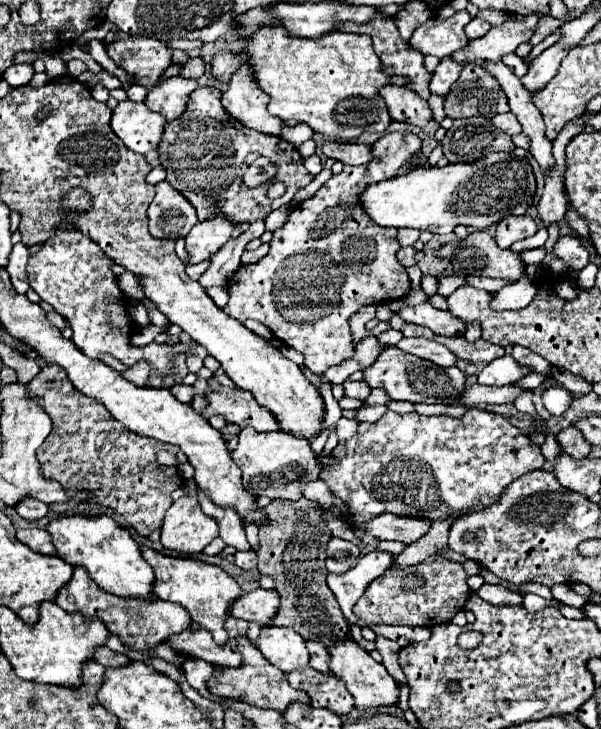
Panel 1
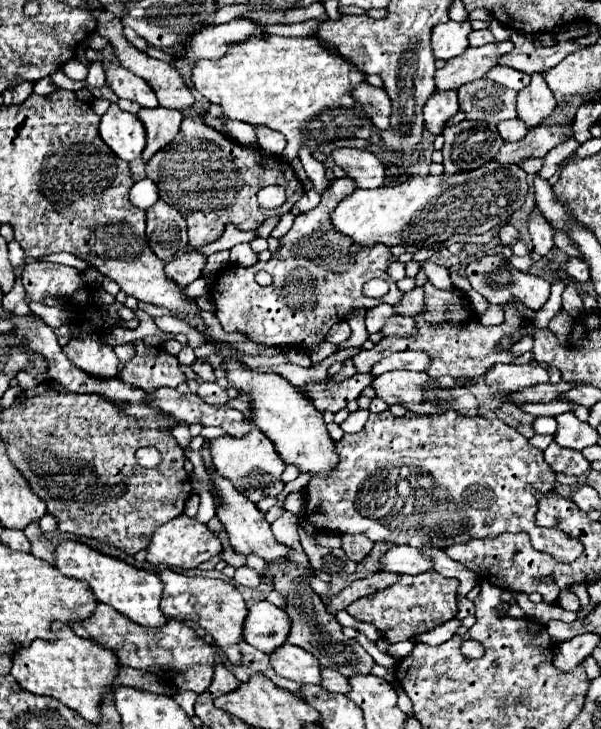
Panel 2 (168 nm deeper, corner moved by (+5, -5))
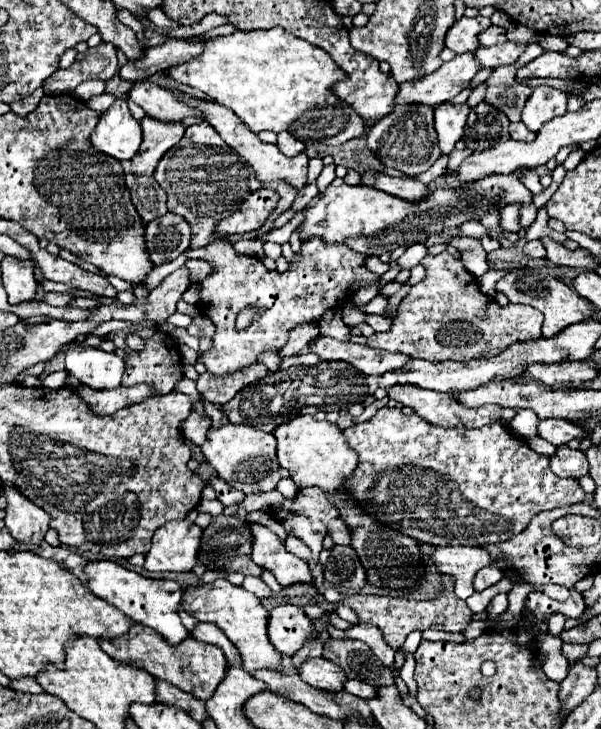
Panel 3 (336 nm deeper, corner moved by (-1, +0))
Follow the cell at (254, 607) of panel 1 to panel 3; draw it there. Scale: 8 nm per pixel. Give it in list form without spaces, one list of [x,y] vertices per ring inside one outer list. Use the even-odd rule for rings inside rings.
[[[282,604],[270,610],[268,634],[274,648],[284,656],[294,656],[310,638],[316,638],[314,622],[292,604]]]

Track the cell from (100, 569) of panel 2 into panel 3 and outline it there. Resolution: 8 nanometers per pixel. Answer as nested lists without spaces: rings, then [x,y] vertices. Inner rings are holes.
[[[108,560],[90,562],[86,566],[86,576],[90,578],[90,590],[98,598],[116,606],[132,622],[156,630],[168,644],[176,646],[190,636],[190,632],[186,630],[186,626],[182,624],[182,620],[178,616],[178,606],[180,606],[180,600],[184,594],[182,586],[178,582],[174,582],[174,580],[150,580],[150,578],[144,578],[144,576],[140,576],[132,570],[126,570],[124,566],[120,566],[116,562],[108,562]]]

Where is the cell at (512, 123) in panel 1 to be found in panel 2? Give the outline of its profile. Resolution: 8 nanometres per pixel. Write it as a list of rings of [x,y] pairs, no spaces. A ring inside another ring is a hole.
[[[510,119],[510,121],[504,121],[504,123],[498,123],[498,133],[504,141],[522,139],[526,135],[526,131],[528,131],[528,127],[520,119]]]

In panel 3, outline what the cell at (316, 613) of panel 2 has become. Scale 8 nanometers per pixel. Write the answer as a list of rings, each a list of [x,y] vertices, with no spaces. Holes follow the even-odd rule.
[[[328,640],[324,644],[324,658],[340,666],[348,678],[366,682],[374,688],[394,684],[392,672],[382,668],[382,662],[374,652],[358,640]]]

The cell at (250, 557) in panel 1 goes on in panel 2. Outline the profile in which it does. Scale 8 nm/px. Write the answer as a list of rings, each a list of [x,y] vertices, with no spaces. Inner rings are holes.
[[[238,567],[236,569],[236,575],[234,575],[234,581],[236,583],[240,583],[240,585],[248,585],[248,587],[254,587],[254,585],[258,585],[260,583],[260,575],[254,571],[254,569],[250,569],[250,567]]]

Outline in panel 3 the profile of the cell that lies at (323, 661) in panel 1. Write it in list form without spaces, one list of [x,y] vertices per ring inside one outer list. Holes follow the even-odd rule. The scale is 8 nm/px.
[[[348,680],[346,682],[346,692],[358,696],[358,698],[364,698],[364,700],[370,700],[370,698],[376,698],[378,696],[378,690],[364,684],[364,682],[358,682],[358,680]]]

